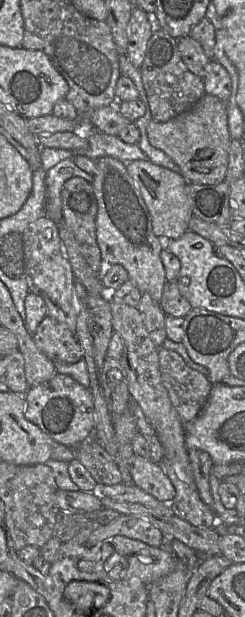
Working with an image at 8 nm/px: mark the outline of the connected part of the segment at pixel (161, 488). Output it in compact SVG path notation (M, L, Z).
M134 454L130 472L135 486L164 503L173 501L175 488L160 463Z

